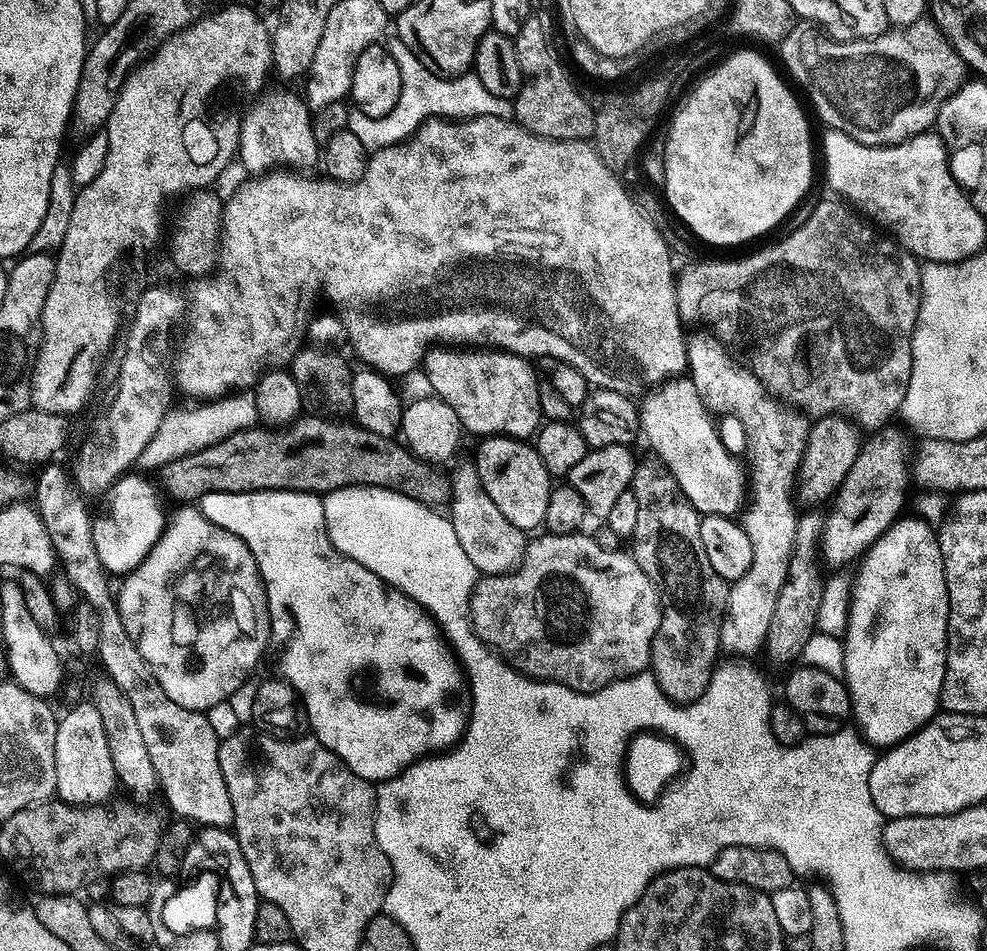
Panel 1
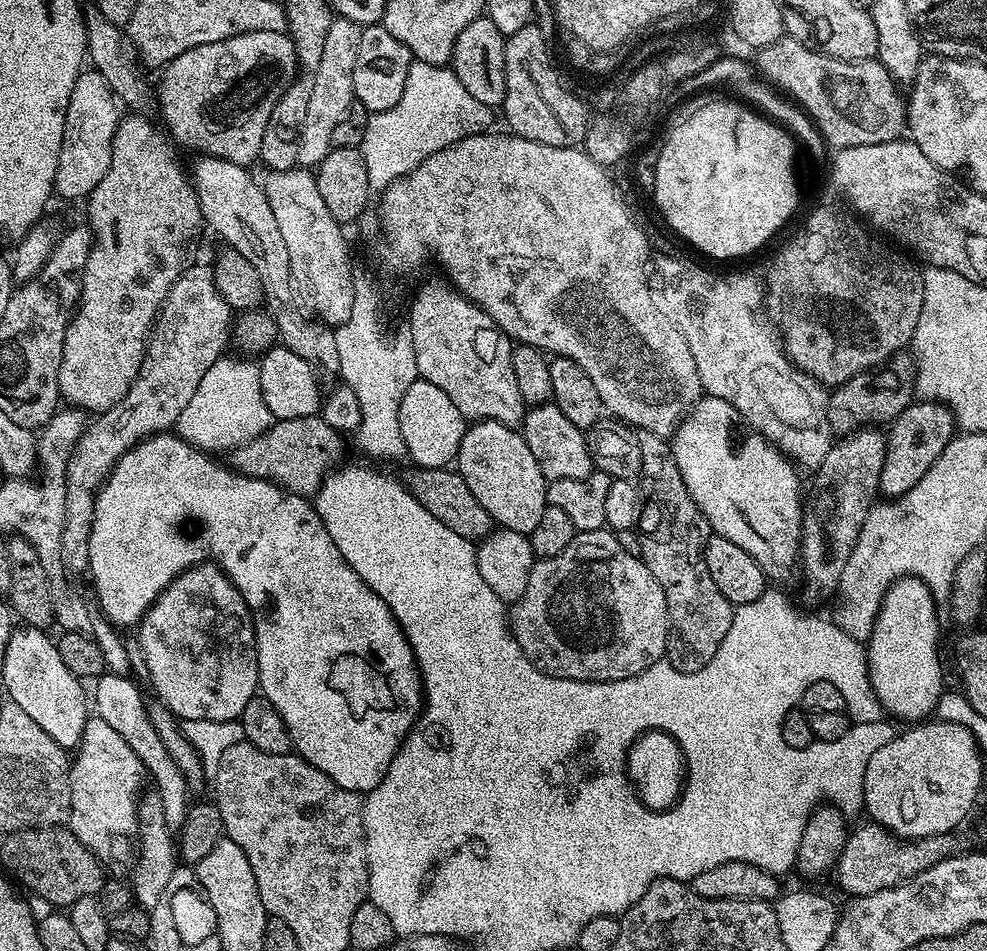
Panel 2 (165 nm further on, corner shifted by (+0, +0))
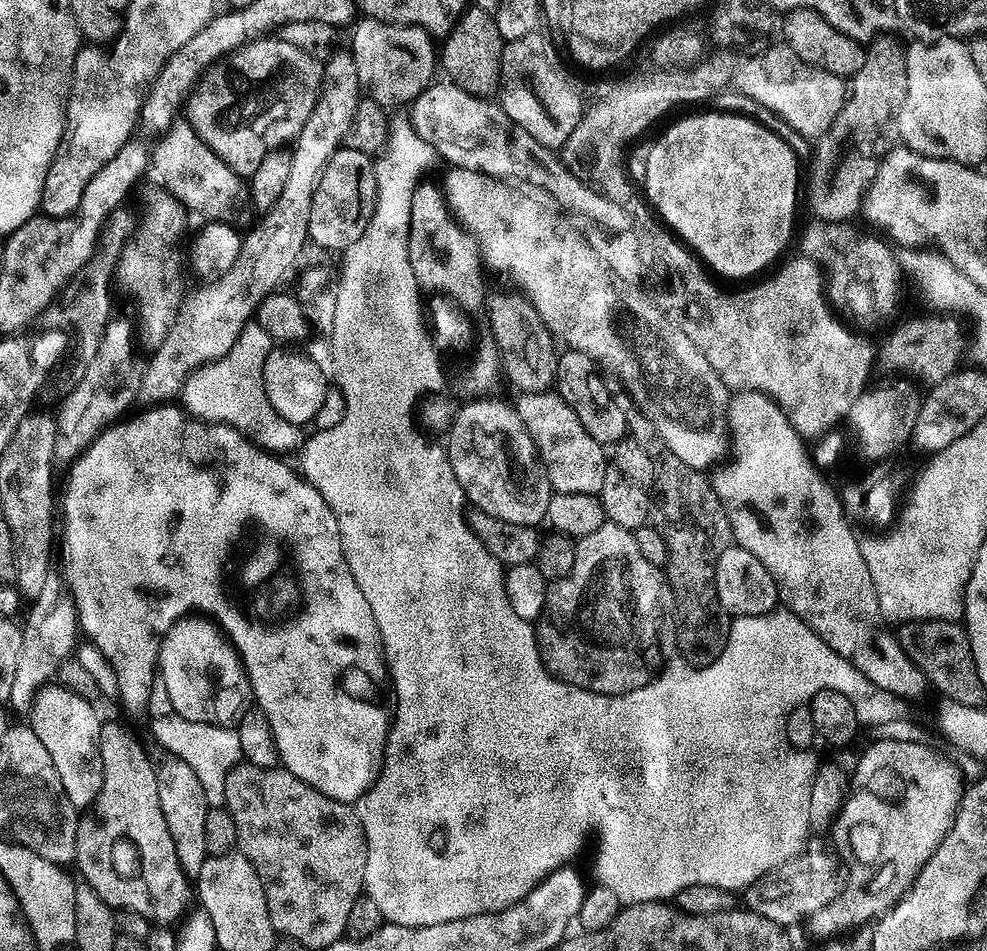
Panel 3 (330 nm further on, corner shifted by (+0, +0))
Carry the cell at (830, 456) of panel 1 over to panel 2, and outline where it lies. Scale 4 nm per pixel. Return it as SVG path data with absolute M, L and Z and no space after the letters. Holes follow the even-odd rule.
M901 350L879 368L850 378L845 384L837 384L828 397L828 421L833 433L858 432L869 426L884 426L897 420L913 403L916 396L916 361L907 351Z

